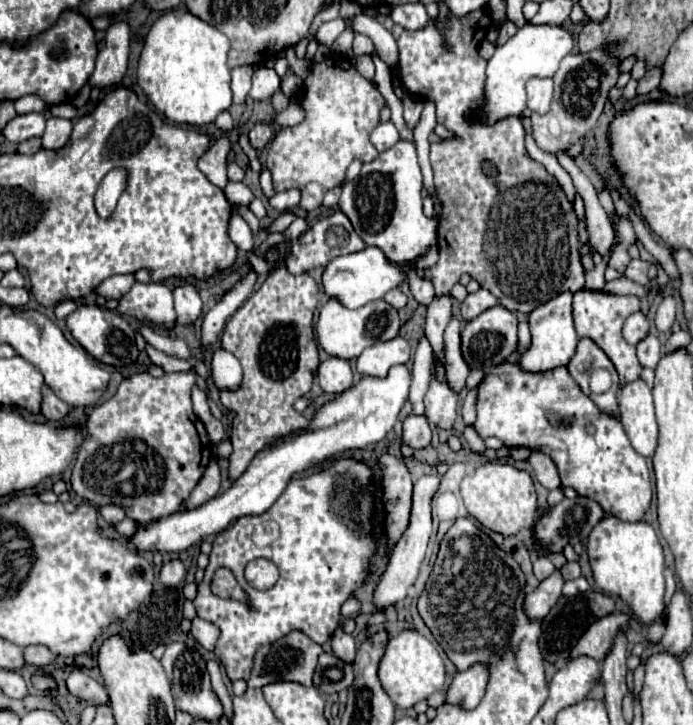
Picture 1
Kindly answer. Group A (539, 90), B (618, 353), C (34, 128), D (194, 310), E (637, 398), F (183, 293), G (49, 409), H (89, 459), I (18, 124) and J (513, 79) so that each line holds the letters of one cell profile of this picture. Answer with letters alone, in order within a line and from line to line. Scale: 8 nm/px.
A
B
C I
D F
E
G
H
J

